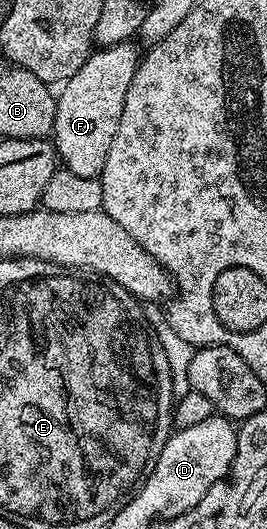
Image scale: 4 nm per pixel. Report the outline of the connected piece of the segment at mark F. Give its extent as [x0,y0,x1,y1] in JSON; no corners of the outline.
[51,44,139,178]

